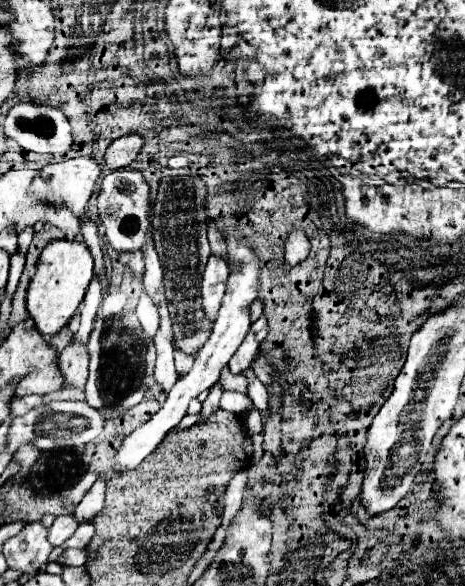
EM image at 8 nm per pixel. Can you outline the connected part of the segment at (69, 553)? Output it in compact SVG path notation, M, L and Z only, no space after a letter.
M69 548L61 554L57 560L60 565L73 567L85 566L87 560L86 550Z

